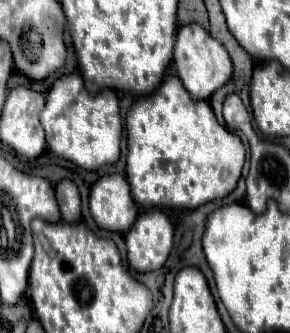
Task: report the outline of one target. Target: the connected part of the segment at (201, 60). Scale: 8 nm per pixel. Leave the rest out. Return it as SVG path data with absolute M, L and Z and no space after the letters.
M195 22L178 29L173 60L183 86L193 98L199 98L199 100L209 100L211 94L231 78L231 72L233 72L233 66L225 48L221 48L221 44L217 44L217 40L213 40L209 32L205 32Z

